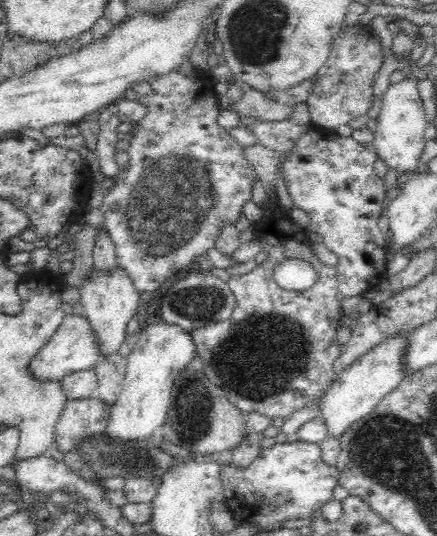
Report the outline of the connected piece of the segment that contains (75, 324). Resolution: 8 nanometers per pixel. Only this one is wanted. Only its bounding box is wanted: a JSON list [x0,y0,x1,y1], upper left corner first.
[28,316,99,382]

